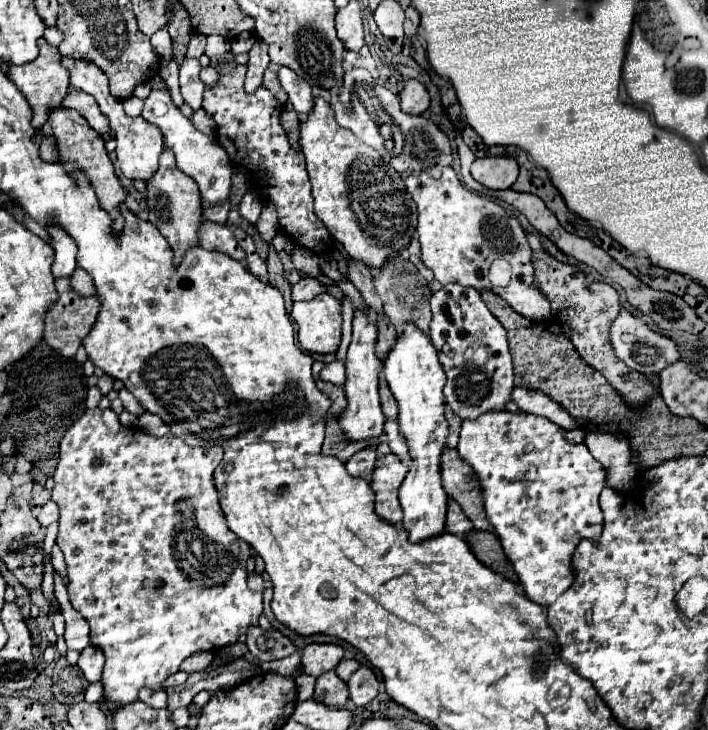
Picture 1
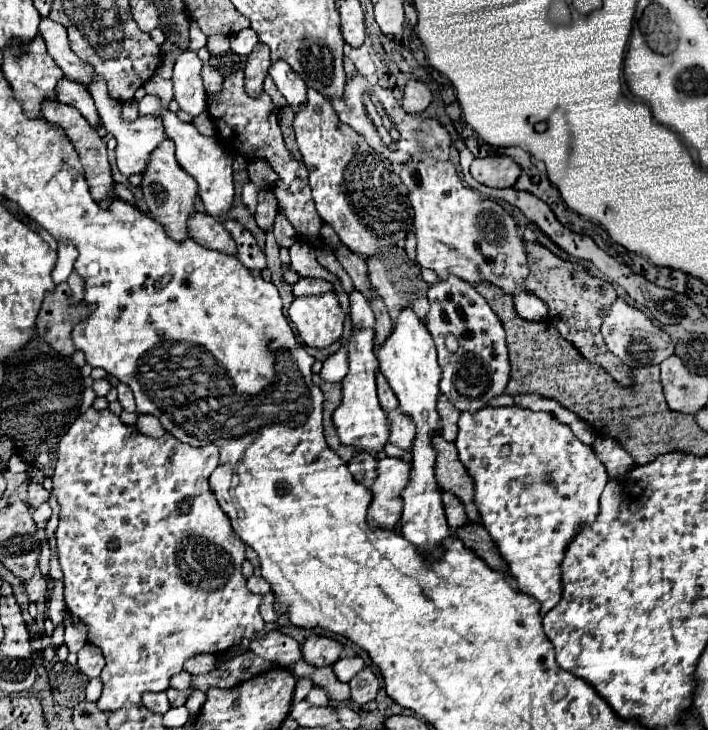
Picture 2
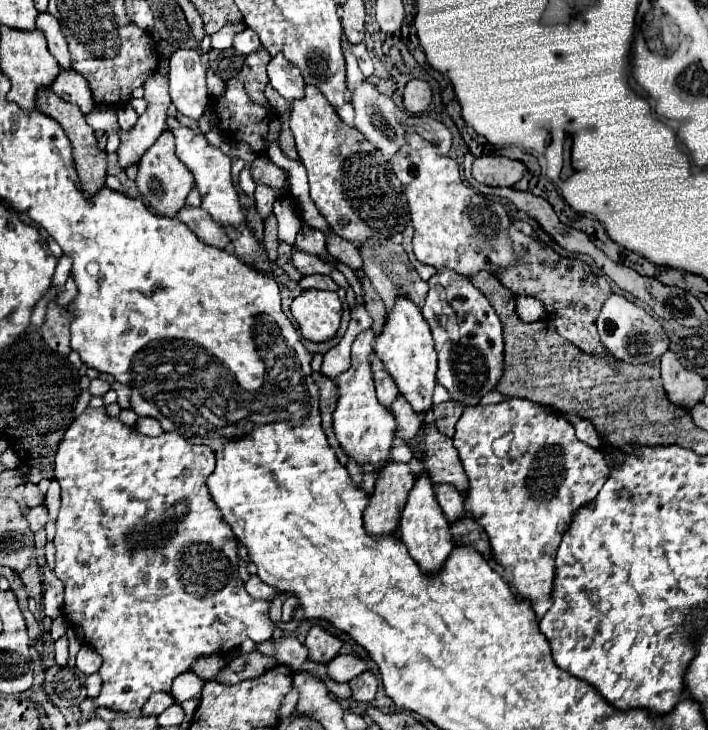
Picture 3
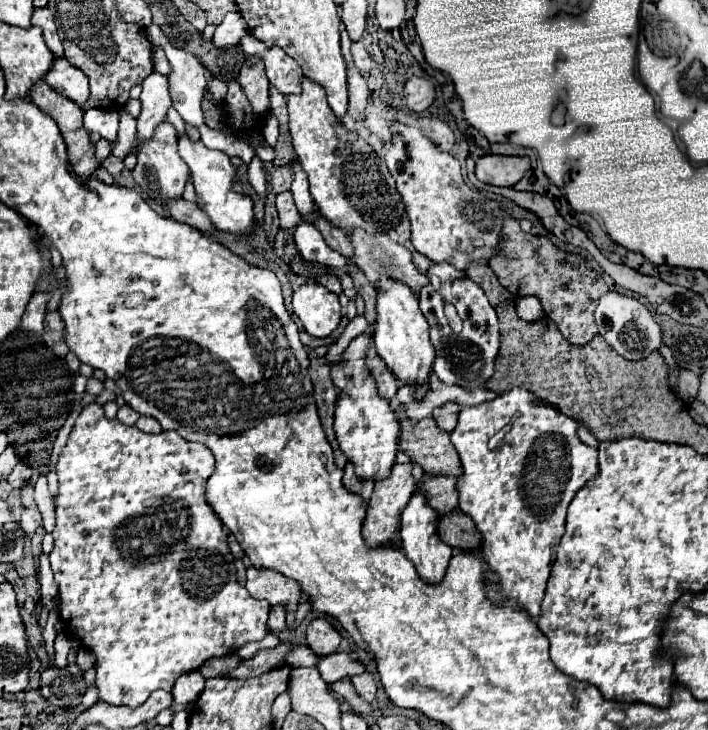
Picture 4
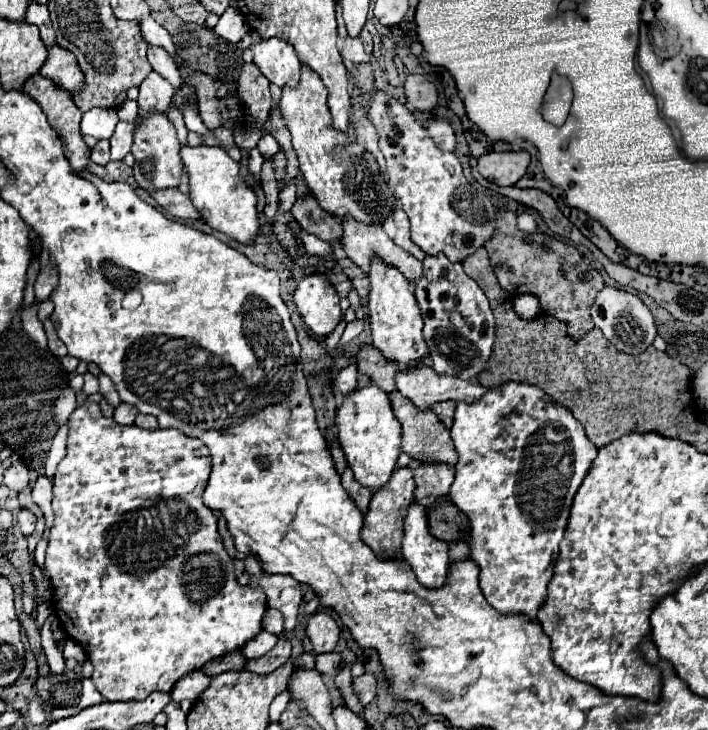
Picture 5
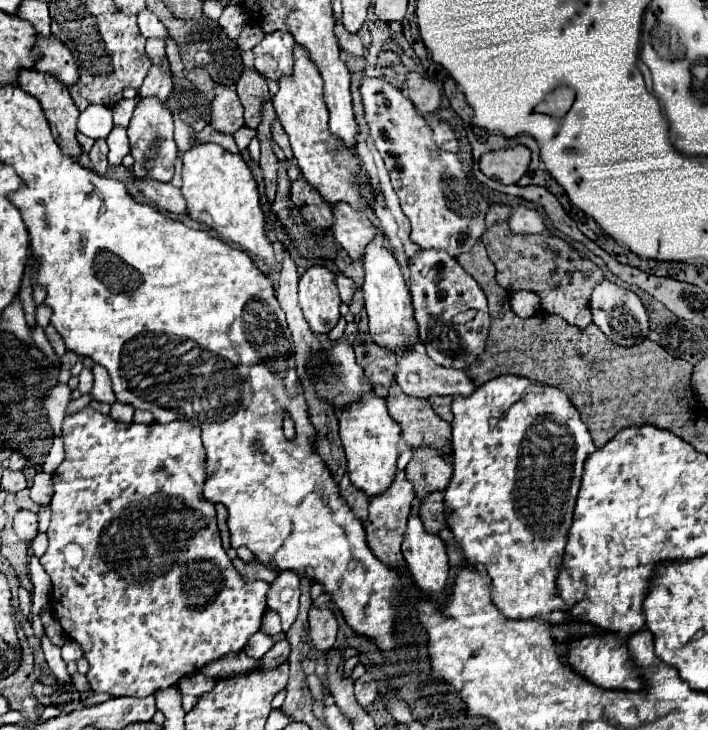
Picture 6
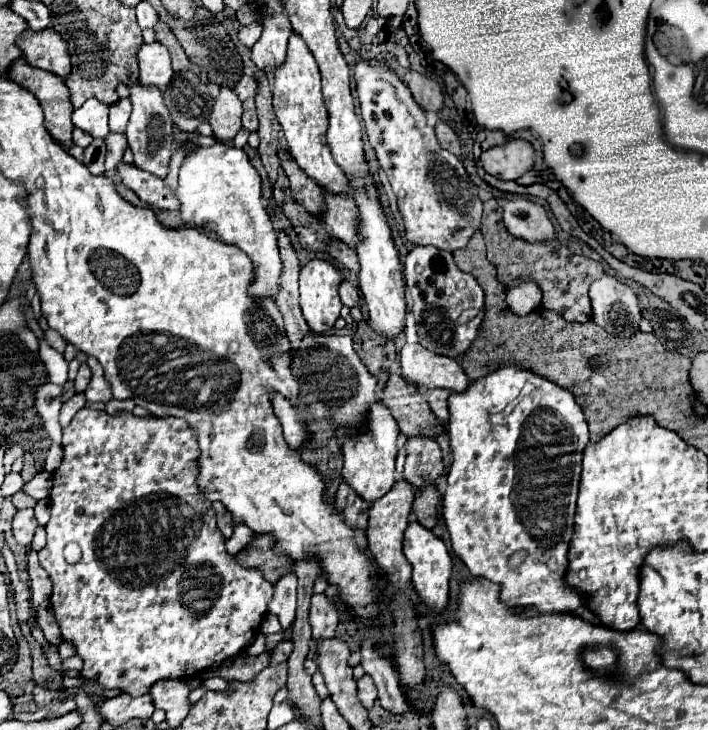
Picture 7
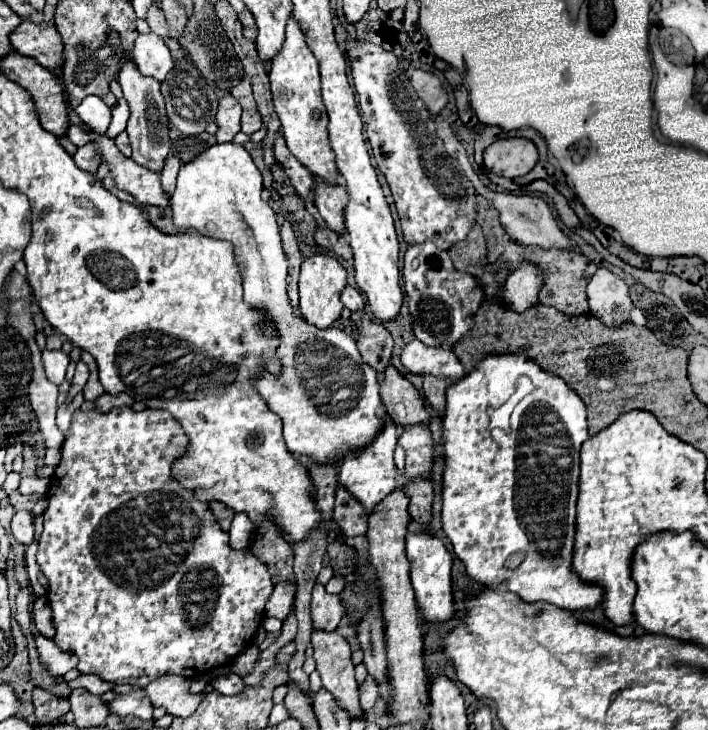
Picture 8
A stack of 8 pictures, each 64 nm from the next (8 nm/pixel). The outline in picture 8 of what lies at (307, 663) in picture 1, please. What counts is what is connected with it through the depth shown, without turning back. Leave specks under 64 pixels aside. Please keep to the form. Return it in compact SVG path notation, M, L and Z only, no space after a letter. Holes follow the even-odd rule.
M322 584L314 586L312 592L312 626L314 630L332 632L344 616L344 606L336 594L328 594Z

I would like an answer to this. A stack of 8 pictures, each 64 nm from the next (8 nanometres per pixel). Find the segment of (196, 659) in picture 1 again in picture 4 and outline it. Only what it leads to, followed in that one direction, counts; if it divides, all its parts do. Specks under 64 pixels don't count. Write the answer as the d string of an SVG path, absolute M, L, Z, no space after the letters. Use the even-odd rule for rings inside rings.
M228 654L222 658L210 658L208 662L204 662L198 672L204 678L216 678L216 676L224 676L226 670L234 670L234 666L238 666L238 654Z

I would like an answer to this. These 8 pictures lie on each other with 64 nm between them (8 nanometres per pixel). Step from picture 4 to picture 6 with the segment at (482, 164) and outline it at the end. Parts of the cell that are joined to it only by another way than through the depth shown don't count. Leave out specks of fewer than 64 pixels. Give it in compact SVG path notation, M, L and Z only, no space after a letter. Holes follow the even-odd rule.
M514 146L506 150L486 152L478 160L482 174L502 184L516 184L530 164L530 150L526 146Z

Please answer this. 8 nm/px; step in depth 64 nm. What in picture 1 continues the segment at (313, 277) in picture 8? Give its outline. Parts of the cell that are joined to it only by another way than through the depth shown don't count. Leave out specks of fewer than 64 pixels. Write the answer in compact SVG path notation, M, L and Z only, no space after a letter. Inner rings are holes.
M318 294L308 302L294 302L292 320L298 324L298 342L306 352L332 354L342 338L340 300Z

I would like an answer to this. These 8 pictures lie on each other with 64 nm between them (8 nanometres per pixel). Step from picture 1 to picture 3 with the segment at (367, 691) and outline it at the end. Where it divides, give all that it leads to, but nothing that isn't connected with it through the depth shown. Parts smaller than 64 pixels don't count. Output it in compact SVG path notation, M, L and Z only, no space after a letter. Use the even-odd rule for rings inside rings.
M362 672L360 676L352 678L350 682L352 688L352 698L356 702L372 702L376 696L376 688L378 688L378 680L372 672Z

